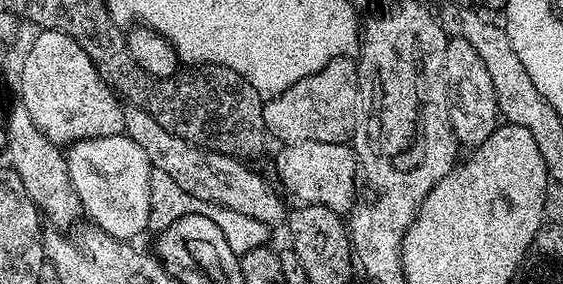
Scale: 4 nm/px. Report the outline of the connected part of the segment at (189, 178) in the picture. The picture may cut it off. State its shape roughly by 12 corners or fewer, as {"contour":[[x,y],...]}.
{"contour":[[125,110],[154,169],[188,195],[268,227],[287,206],[236,157],[169,133]]}

